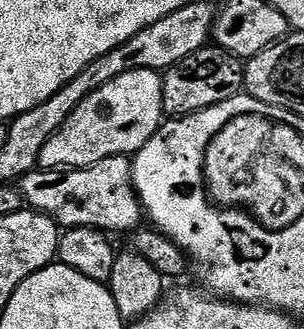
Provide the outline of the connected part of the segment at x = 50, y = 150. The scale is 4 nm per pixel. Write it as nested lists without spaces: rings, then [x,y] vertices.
[[[135,68],[126,74],[118,74],[114,82],[106,82],[86,102],[72,111],[70,118],[42,146],[39,167],[44,170],[85,168],[102,158],[111,156],[131,157],[160,129],[166,119],[162,102],[164,77],[160,72]]]

